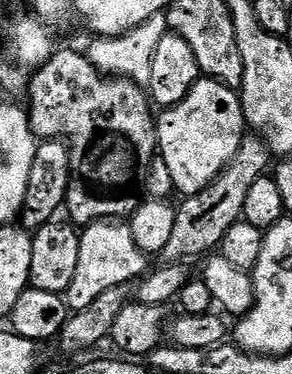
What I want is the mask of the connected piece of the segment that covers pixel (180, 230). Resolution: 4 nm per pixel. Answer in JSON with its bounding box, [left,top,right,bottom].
[161,135,273,263]

